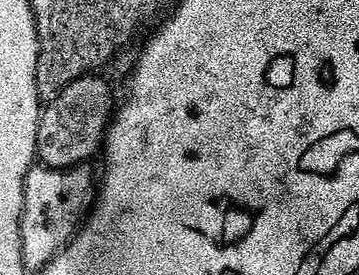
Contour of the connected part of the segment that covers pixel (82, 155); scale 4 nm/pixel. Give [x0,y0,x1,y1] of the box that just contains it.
[38,74,117,168]

